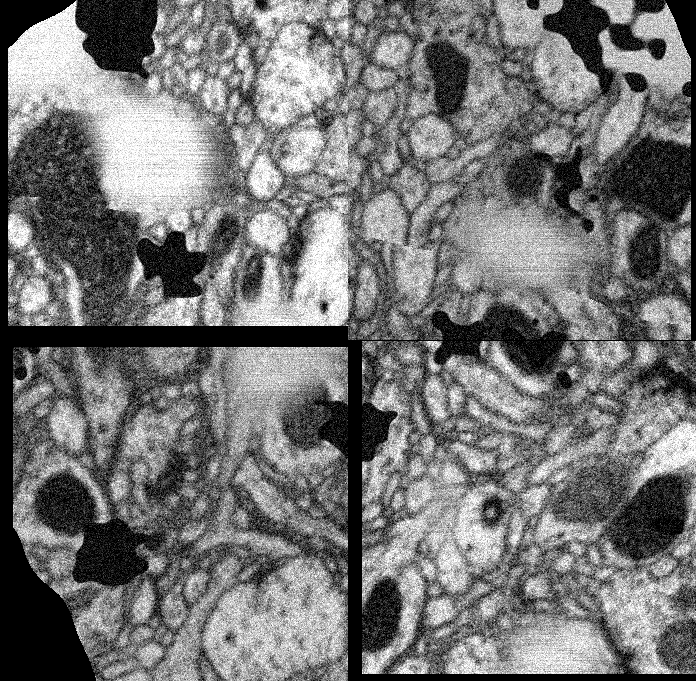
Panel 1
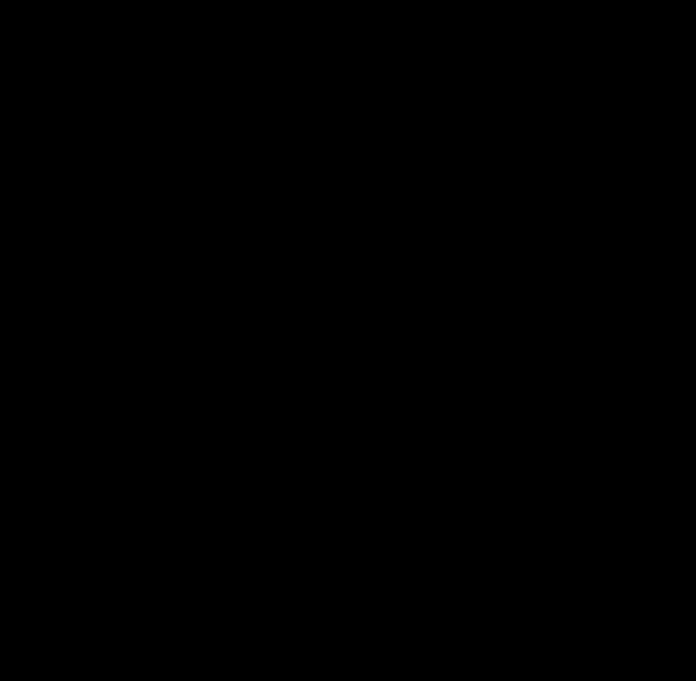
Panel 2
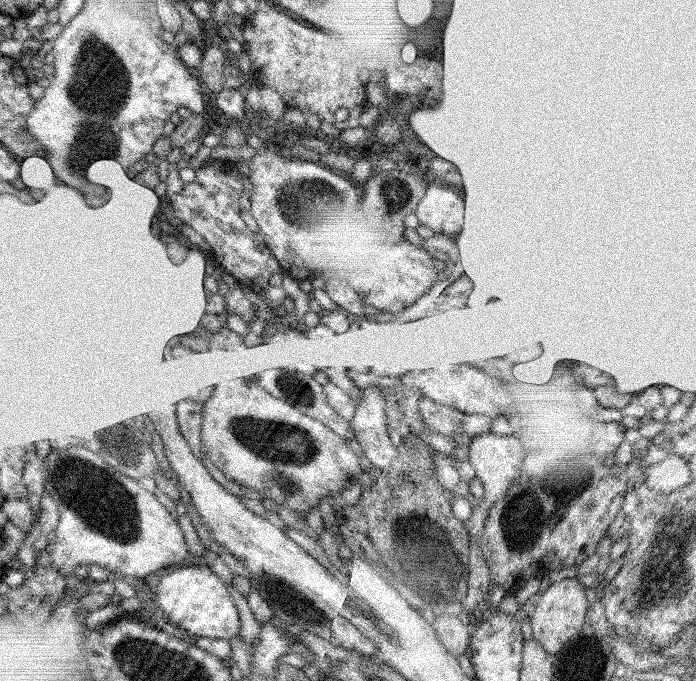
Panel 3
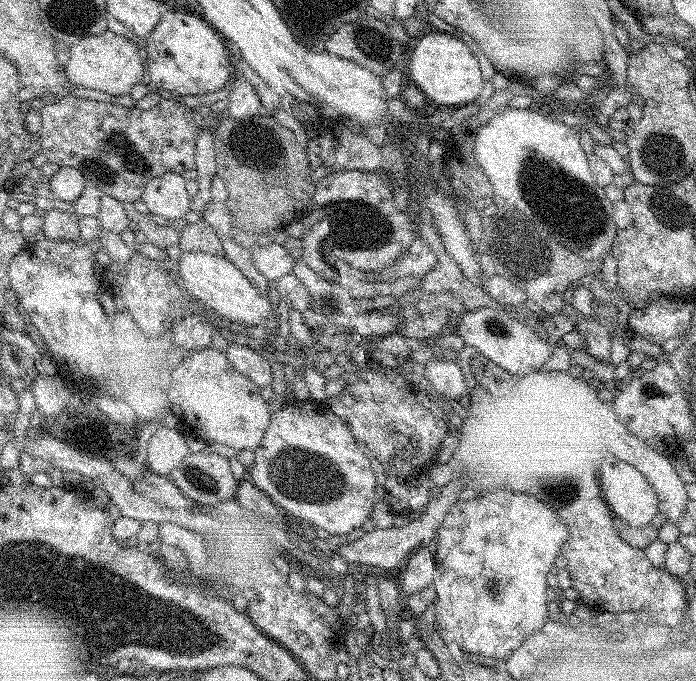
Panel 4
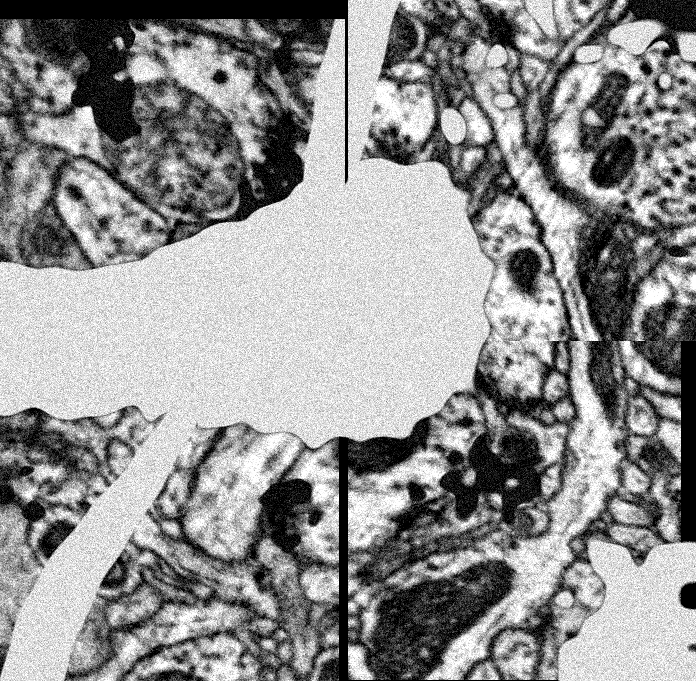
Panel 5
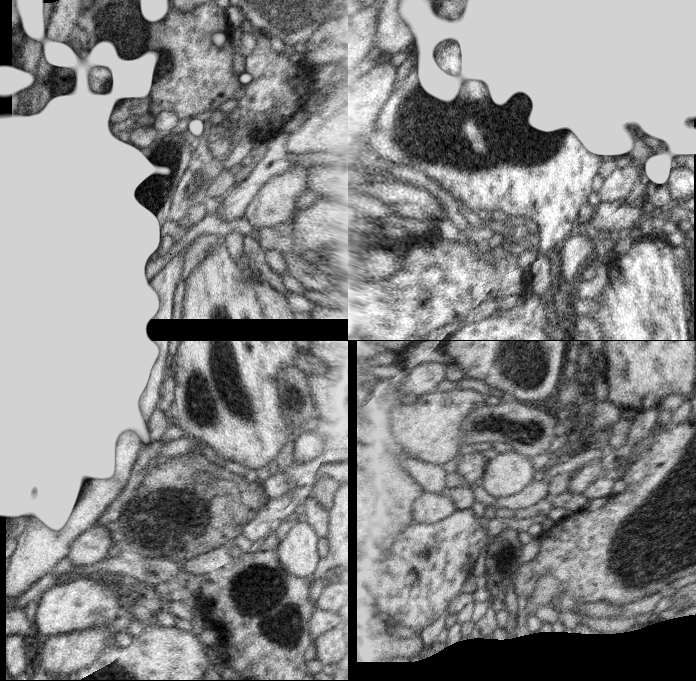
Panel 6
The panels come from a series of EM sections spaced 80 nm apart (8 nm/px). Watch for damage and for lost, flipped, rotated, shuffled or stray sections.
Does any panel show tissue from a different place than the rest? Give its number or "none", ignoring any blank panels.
5

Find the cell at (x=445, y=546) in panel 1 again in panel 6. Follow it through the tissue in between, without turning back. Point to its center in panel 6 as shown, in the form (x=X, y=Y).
(x=333, y=127)

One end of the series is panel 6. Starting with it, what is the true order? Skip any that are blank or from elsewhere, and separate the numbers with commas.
6, 3, 4, 1

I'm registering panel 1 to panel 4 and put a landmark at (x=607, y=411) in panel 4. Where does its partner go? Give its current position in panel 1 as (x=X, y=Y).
(x=463, y=628)

